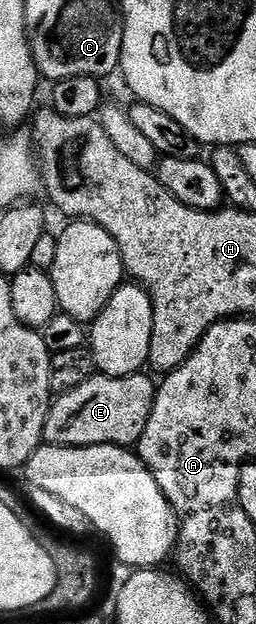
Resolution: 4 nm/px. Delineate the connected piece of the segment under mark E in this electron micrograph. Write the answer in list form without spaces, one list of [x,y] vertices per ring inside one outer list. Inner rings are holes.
[[[141,372],[125,378],[94,376],[86,384],[59,395],[48,408],[44,442],[49,446],[135,447],[146,428],[146,420],[150,420],[158,389],[157,383],[146,375]]]

